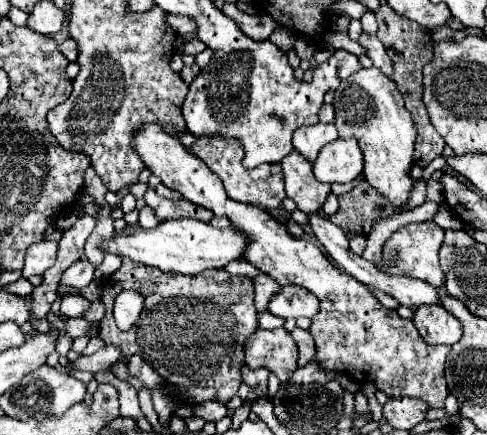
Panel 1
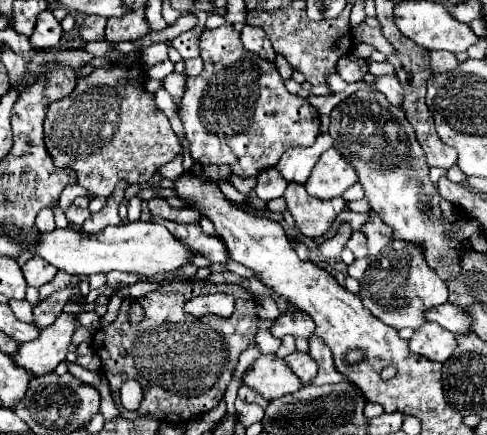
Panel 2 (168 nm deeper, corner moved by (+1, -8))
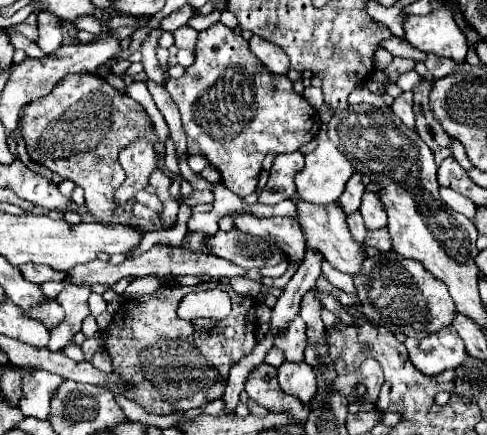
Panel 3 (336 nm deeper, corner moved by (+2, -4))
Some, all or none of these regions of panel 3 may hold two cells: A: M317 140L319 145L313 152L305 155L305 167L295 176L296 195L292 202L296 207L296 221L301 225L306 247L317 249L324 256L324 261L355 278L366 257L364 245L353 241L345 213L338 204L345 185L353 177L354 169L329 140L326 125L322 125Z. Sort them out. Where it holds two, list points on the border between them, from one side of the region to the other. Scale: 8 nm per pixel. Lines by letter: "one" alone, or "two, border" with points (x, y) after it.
A: two, border (295, 196), (313, 203), (337, 202)

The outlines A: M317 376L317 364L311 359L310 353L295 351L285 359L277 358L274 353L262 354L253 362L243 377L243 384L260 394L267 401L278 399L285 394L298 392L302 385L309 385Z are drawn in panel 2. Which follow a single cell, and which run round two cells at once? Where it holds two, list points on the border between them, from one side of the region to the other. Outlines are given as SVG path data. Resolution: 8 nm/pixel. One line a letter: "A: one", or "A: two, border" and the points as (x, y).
A: two, border (285, 359), (284, 362), (303, 384)

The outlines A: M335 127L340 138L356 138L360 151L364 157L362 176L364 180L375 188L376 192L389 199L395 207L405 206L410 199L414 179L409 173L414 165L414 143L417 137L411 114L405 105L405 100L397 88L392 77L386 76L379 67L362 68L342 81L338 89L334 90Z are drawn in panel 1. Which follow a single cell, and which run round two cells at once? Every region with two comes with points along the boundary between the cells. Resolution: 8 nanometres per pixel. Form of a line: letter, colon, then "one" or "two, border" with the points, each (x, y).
A: one

